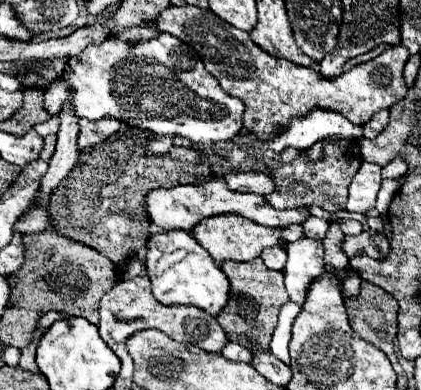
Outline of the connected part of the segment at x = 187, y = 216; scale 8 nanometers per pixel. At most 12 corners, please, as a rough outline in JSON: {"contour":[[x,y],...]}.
{"contour":[[223,177],[153,189],[151,221],[191,233],[215,215],[237,213],[265,227],[303,223],[307,209],[273,211]]}

